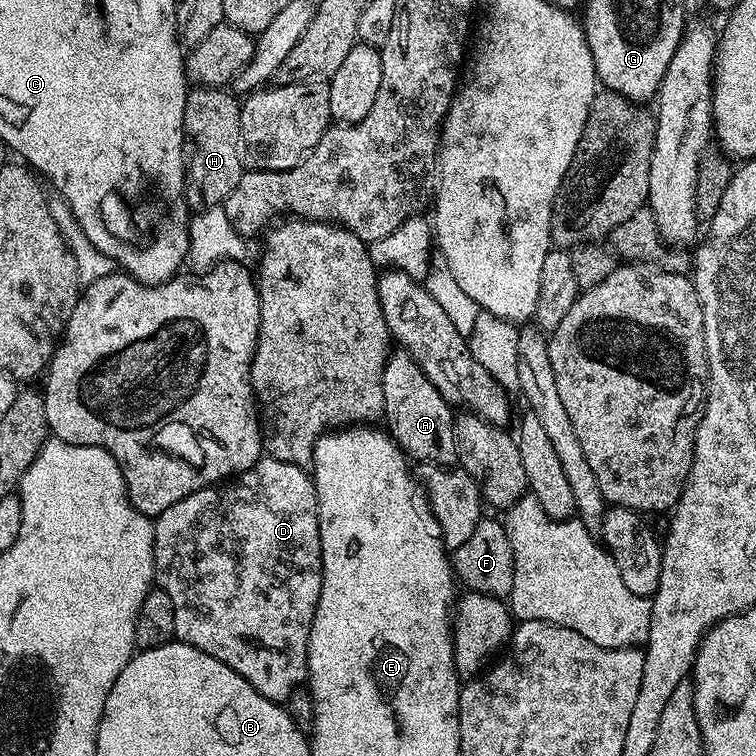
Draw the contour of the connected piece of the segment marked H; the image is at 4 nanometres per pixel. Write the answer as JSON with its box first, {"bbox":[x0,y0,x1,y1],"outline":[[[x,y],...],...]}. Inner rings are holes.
{"bbox":[184,86,246,210],"outline":[[[196,86],[189,91],[186,98],[184,115],[186,171],[192,176],[190,198],[208,198],[206,202],[202,200],[202,210],[223,205],[230,190],[238,186],[246,171],[246,160],[242,155],[240,139],[241,101],[231,91],[229,92],[224,88]]]}

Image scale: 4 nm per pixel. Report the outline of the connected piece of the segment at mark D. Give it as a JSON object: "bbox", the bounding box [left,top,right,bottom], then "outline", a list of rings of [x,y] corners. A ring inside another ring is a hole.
{"bbox":[154,455,324,702],"outline":[[[265,455],[234,482],[198,490],[154,520],[154,580],[174,602],[175,639],[226,662],[258,694],[277,702],[289,700],[308,678],[310,626],[324,569],[319,505],[313,477],[305,469]]]}

